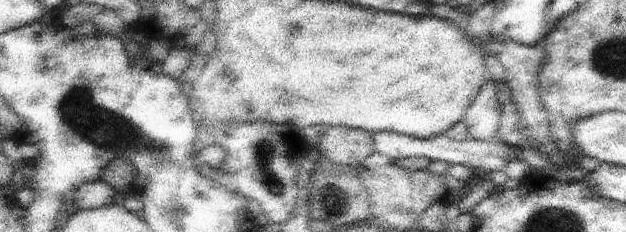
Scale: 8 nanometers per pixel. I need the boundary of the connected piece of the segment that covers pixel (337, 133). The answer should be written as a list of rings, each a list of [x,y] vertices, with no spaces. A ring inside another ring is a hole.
[[[343,125],[324,128],[317,147],[329,160],[353,167],[376,151],[372,132]]]

